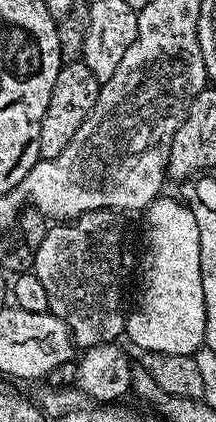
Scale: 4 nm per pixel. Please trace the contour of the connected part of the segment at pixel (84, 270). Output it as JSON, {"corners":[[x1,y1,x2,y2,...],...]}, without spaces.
{"corners":[[91,210,88,214,82,214,75,220,65,221,63,224,53,225,42,240,42,248,38,248,38,256,34,273,38,276,38,280,42,280,42,288,46,288,46,300,48,301,48,310,54,316,58,316,58,320,62,320,66,324,66,328,72,333,73,343,77,347,87,348,89,346,97,346,103,342,116,342,117,339,125,333,126,330,126,305,124,306,124,285,128,282,128,277,133,277,134,267,137,265,138,258,134,253,132,255,132,242,128,239,128,234,124,231,124,222,119,213,115,210]]}

